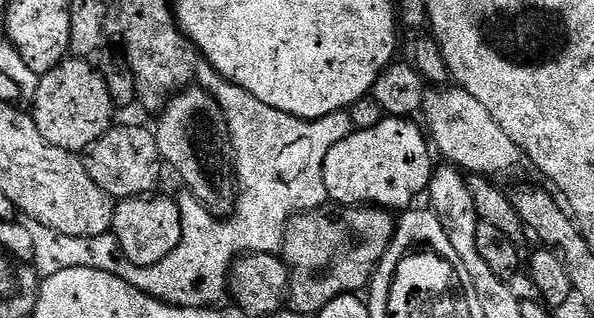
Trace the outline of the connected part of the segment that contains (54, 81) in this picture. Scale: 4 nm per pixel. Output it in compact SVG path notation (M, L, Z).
M74 56L60 61L41 76L38 91L30 98L30 105L32 118L42 139L46 139L48 145L77 155L91 149L92 144L113 128L112 116L118 112L99 68L91 60Z

